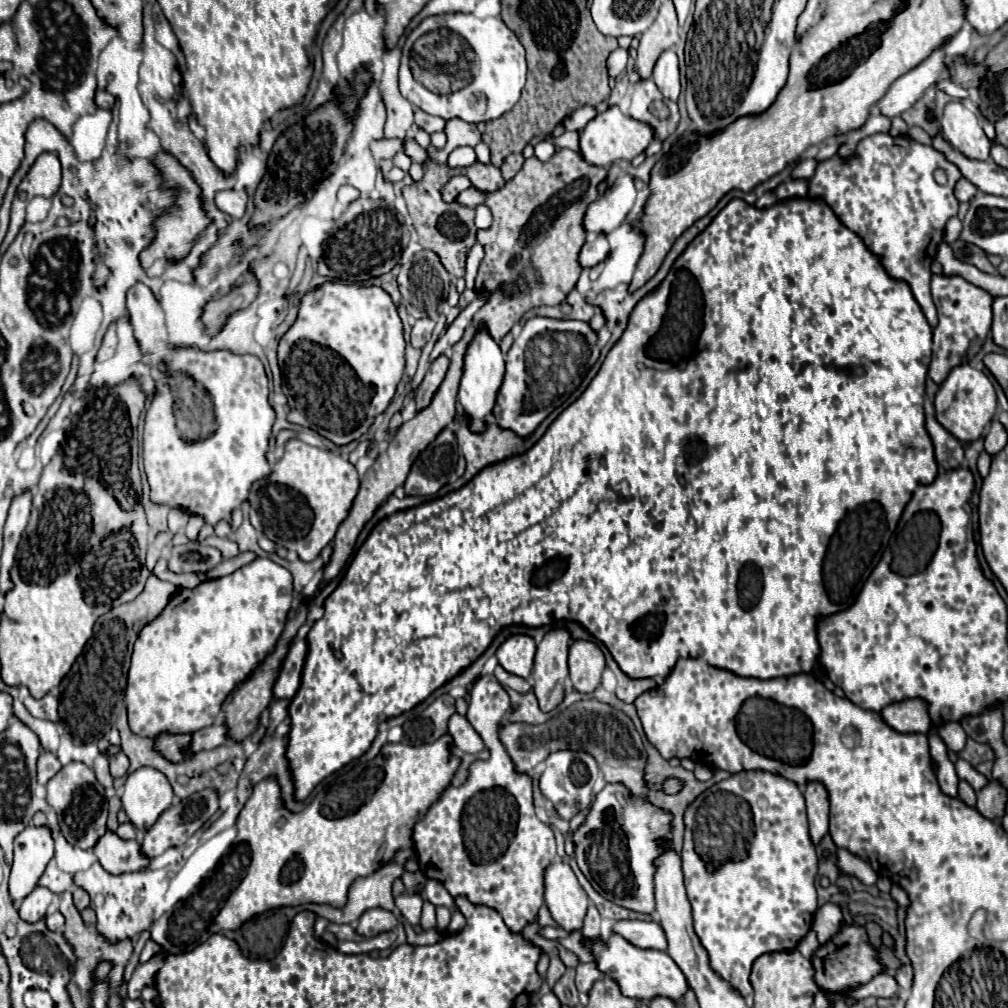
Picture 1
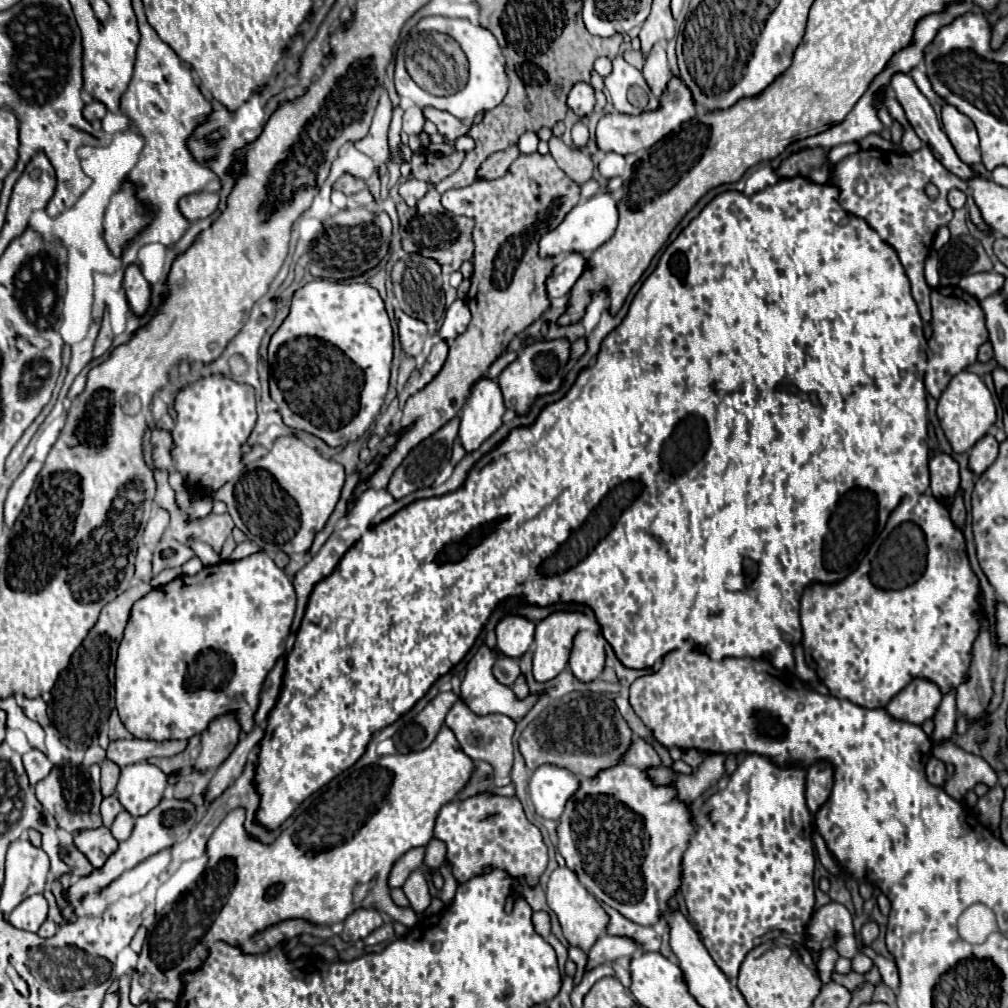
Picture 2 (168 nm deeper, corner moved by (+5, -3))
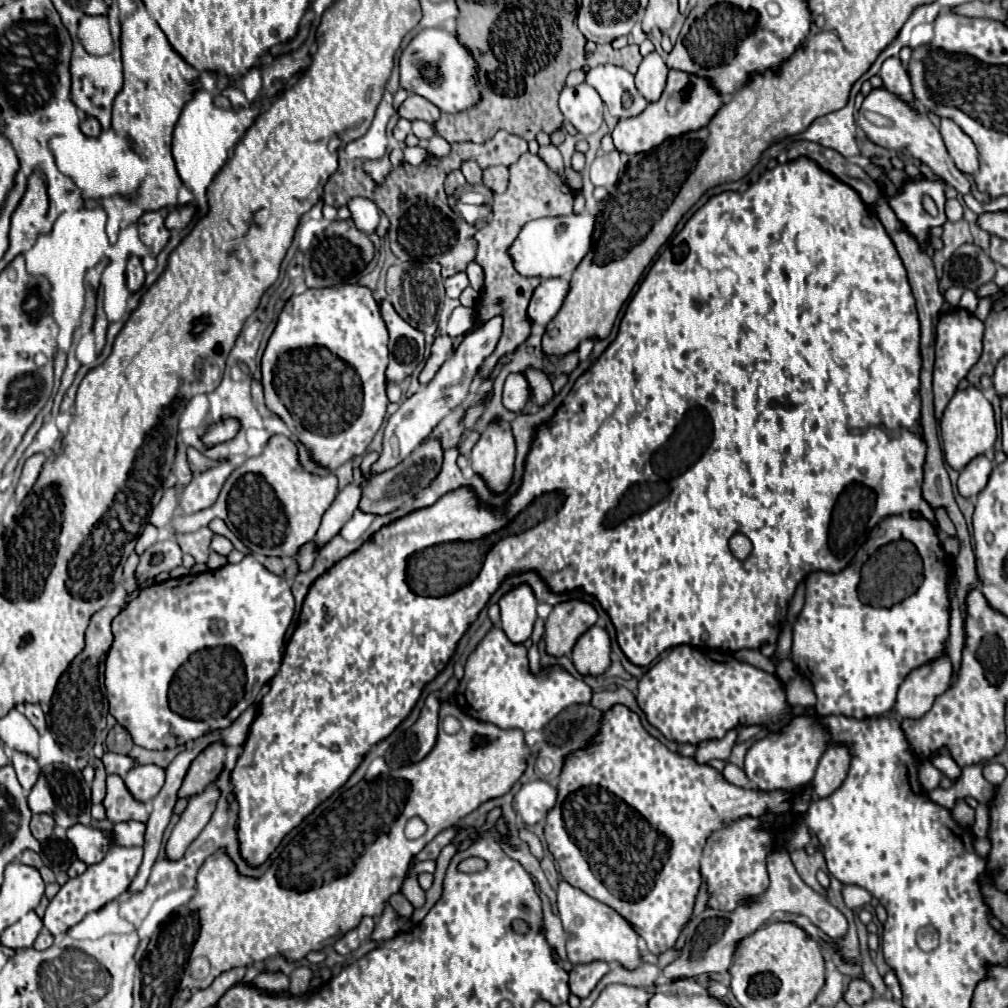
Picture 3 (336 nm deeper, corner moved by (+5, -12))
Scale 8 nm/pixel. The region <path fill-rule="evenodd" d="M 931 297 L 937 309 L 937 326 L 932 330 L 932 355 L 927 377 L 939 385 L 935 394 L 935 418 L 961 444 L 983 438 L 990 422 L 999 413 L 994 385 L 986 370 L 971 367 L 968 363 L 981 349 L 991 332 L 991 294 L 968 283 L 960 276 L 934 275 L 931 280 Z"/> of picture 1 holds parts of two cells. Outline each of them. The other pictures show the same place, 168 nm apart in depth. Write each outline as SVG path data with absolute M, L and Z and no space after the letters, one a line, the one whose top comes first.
M934 275L931 280L931 297L937 309L937 326L932 330L932 355L927 377L939 385L957 365L969 364L981 349L991 332L991 294L968 283L960 276Z
M970 364L957 365L939 387L934 399L938 423L961 444L983 438L990 422L999 413L996 391L986 370L975 369Z

